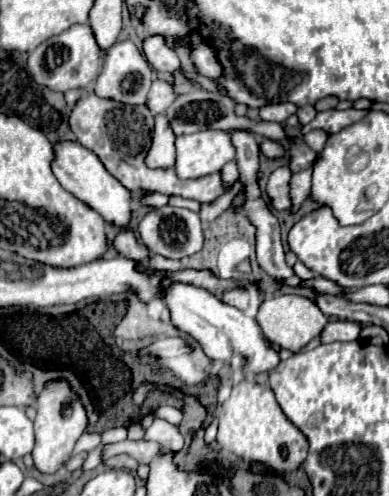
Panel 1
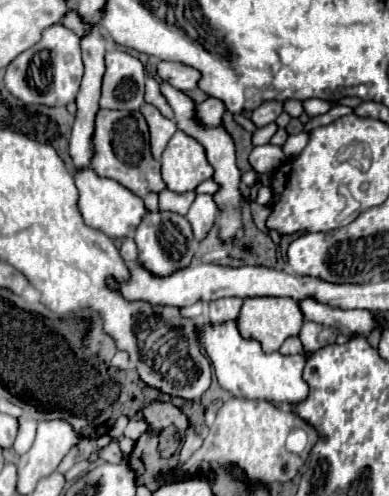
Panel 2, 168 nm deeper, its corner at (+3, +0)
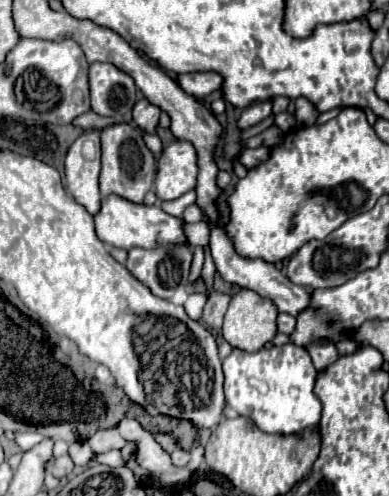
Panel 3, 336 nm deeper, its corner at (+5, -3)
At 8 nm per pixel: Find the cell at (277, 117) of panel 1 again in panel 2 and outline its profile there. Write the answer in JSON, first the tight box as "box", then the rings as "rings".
{"box":[251,100,283,128],"rings":[[[269,100],[269,102],[261,104],[257,110],[253,110],[251,120],[253,120],[253,124],[255,124],[257,128],[261,128],[261,126],[267,126],[267,124],[275,122],[275,118],[277,118],[281,112],[283,112],[283,104],[277,102],[277,100]]]}

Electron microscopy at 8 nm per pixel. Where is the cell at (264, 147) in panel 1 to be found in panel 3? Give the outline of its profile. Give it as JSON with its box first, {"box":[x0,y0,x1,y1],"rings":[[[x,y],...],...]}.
{"box":[241,147,271,169],"rings":[[[257,147],[257,149],[245,149],[241,153],[241,165],[245,165],[247,169],[255,169],[257,165],[261,165],[263,161],[267,161],[271,157],[271,151],[267,147]]]}

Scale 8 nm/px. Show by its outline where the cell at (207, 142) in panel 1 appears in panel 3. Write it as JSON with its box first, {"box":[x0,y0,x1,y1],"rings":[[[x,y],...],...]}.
{"box":[155,141,197,201],"rings":[[[173,141],[163,149],[157,165],[155,193],[161,201],[171,201],[197,185],[197,155],[191,143]]]}

